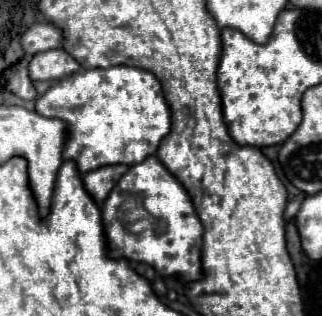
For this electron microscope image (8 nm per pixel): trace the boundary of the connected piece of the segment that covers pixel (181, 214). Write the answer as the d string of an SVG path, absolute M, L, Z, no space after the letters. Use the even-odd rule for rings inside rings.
M148 156L144 162L130 166L126 176L114 186L106 202L102 204L102 222L104 234L108 240L110 258L124 258L128 262L150 264L162 276L178 276L184 282L194 282L204 278L202 268L202 234L204 226L194 210L194 204L182 186L182 182L168 172L168 168L156 158ZM138 194L144 198L146 208L152 212L156 208L156 218L162 222L160 230L148 230L140 236L128 232L128 228L118 218L118 208L126 196Z

